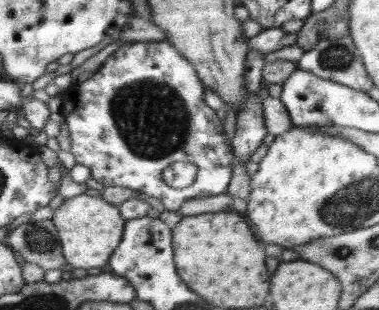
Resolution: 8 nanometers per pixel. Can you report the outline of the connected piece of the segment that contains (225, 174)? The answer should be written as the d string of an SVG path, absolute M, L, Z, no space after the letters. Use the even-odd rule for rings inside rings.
M167 40L155 41L155 42L133 42L125 43L117 48L101 65L96 73L93 73L89 79L79 83L73 83L69 88L62 91L63 98L63 110L64 122L69 127L69 137L71 138L71 153L75 156L76 162L85 165L91 170L91 179L100 182L104 186L123 187L133 189L135 191L141 191L142 195L156 197L163 203L164 209L169 211L179 211L179 206L184 205L185 202L191 198L200 198L203 196L219 195L219 193L227 193L227 185L231 180L231 163L233 163L233 151L231 145L229 145L229 139L225 135L225 129L223 129L223 123L217 119L215 111L210 109L205 104L204 97L204 84L201 83L201 79L197 76L197 70L195 66L187 60L187 58L181 56L179 51L173 47ZM176 161L182 161L187 163L193 163L197 166L196 181L189 185L189 187L183 187L183 190L175 190L169 187L163 182L162 174L166 167L169 167L171 163Z

